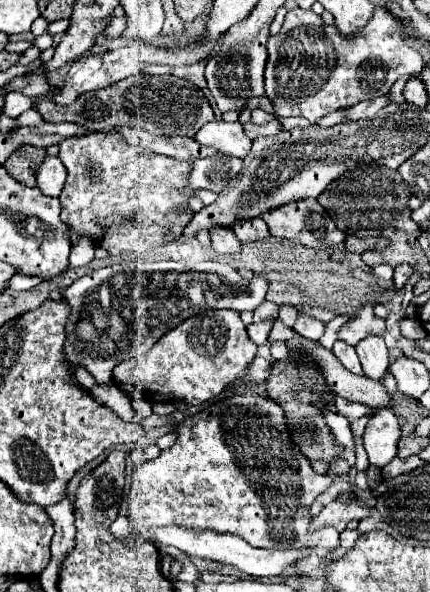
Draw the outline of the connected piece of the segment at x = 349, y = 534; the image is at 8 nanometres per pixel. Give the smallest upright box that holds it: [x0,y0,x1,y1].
[329,529,359,559]

